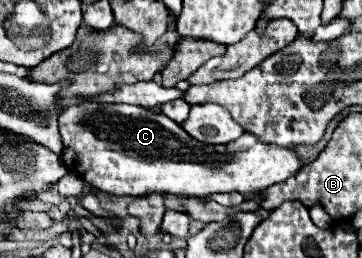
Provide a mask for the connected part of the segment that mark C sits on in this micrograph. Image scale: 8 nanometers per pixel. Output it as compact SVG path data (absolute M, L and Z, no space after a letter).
M83 100L81 104L63 108L59 118L59 132L63 138L63 162L69 172L83 178L87 184L107 192L107 194L131 194L147 196L151 192L175 194L175 196L195 196L207 198L213 192L241 192L243 196L265 190L281 180L287 180L303 164L291 148L263 144L253 134L243 134L233 144L209 146L193 140L179 124L175 124L163 112L149 112L143 106L133 104L107 104L93 100Z

